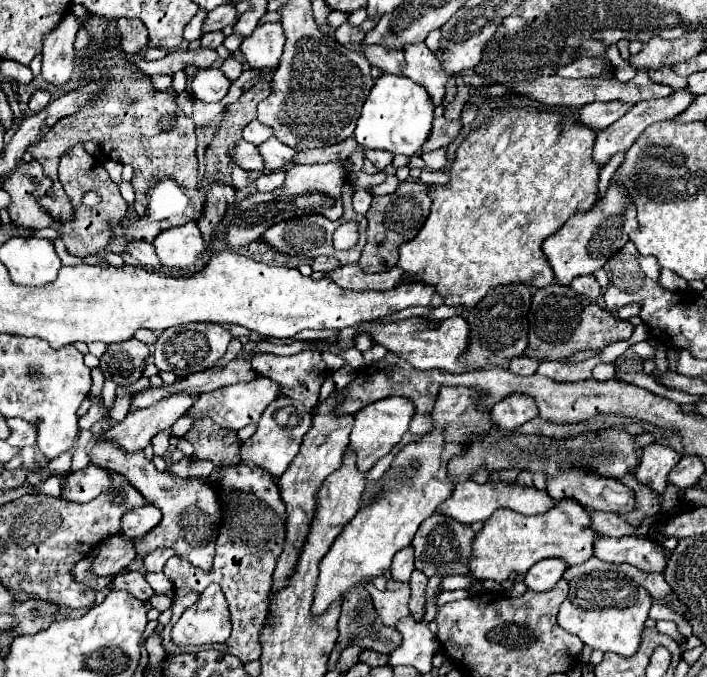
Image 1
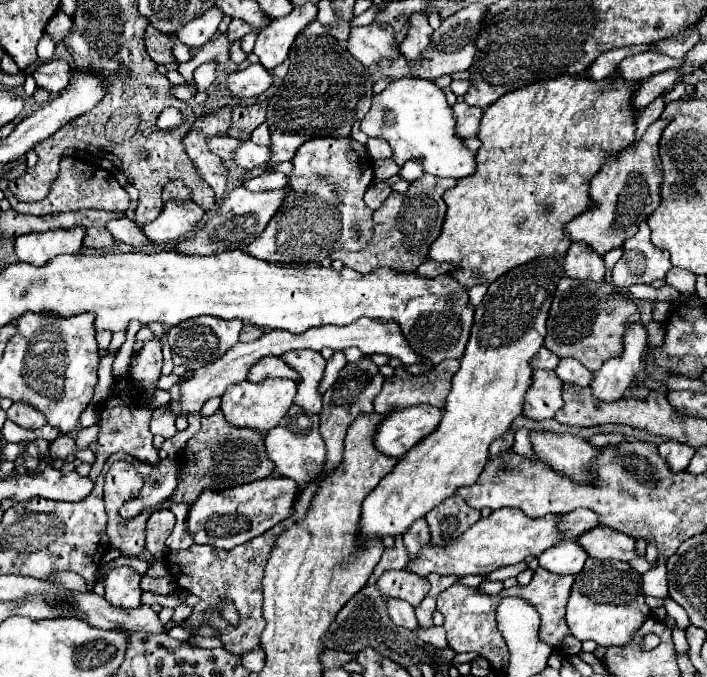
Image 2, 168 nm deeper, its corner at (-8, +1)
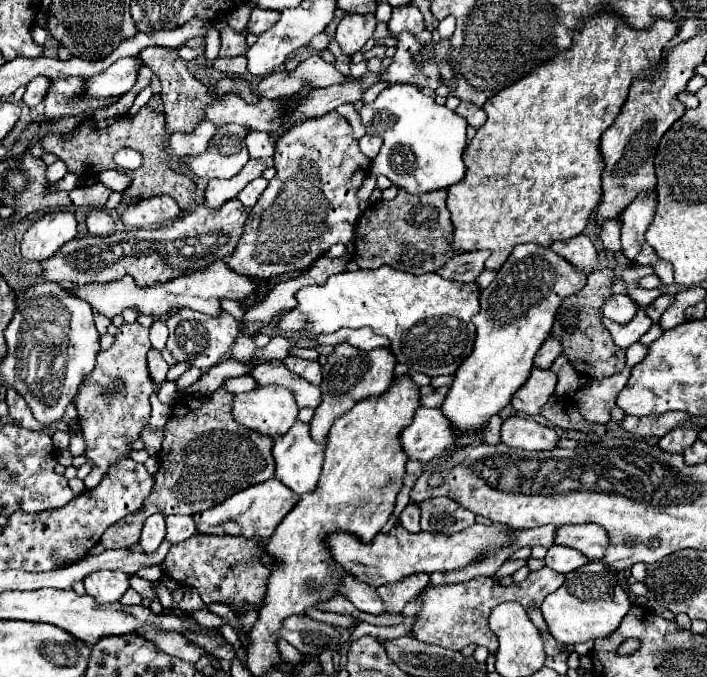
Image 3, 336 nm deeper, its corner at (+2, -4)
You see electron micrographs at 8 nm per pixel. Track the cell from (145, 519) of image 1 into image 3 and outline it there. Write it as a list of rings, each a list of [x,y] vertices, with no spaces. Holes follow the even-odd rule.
[[[155,513],[155,515],[147,517],[143,531],[141,531],[139,545],[141,545],[143,553],[155,553],[163,539],[165,539],[165,515]]]

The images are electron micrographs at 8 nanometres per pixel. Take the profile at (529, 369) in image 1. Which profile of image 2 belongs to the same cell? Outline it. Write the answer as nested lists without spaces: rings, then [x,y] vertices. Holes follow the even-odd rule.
[[[541,346],[541,350],[535,354],[535,358],[531,360],[533,370],[537,368],[545,368],[545,370],[555,370],[559,364],[559,356],[555,356],[551,350],[547,350],[545,346]]]

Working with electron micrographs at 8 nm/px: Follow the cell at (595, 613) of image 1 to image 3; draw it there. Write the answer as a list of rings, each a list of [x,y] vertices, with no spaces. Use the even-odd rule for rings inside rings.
[[[591,561],[567,573],[565,583],[555,593],[545,597],[541,605],[549,633],[555,637],[557,643],[565,645],[609,637],[629,609],[631,609],[629,593],[623,587],[619,575],[605,567],[601,561]]]

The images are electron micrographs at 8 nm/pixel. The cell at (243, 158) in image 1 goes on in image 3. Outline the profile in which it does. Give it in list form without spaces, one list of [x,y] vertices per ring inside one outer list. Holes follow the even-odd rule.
[[[203,121],[197,125],[197,129],[189,135],[173,133],[169,141],[169,153],[171,155],[203,155],[209,149],[209,141],[215,135],[215,125],[209,121]]]

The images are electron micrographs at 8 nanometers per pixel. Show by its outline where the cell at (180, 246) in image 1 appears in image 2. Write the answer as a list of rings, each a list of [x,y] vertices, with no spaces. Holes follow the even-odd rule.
[[[167,200],[163,204],[161,214],[151,224],[145,224],[143,232],[151,242],[155,242],[161,248],[173,246],[197,228],[203,214],[205,212],[195,202]]]

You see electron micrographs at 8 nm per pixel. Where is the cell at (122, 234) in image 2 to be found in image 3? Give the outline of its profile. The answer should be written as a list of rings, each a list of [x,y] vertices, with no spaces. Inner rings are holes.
[[[93,209],[87,217],[87,229],[91,235],[97,235],[97,237],[105,237],[105,235],[111,235],[115,233],[115,221],[111,219],[111,215],[107,215],[105,211],[101,209]]]

